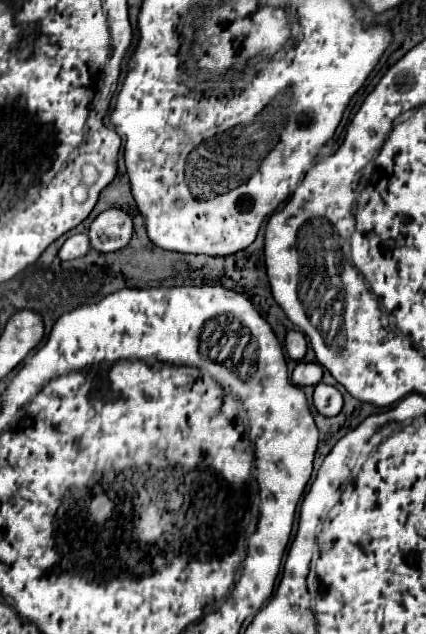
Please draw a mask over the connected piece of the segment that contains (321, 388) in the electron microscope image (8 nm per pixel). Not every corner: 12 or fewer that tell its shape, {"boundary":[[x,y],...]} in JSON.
{"boundary":[[319,383],[313,393],[315,409],[335,417],[343,409],[337,387]]}

